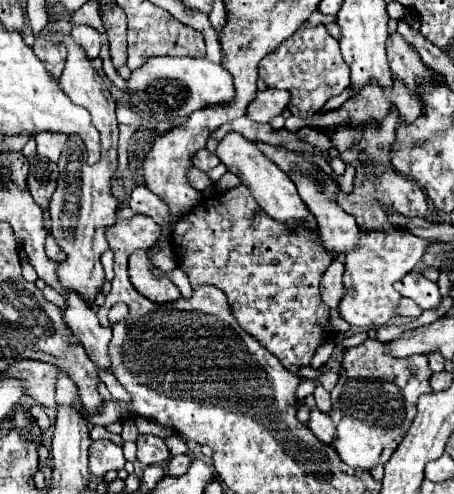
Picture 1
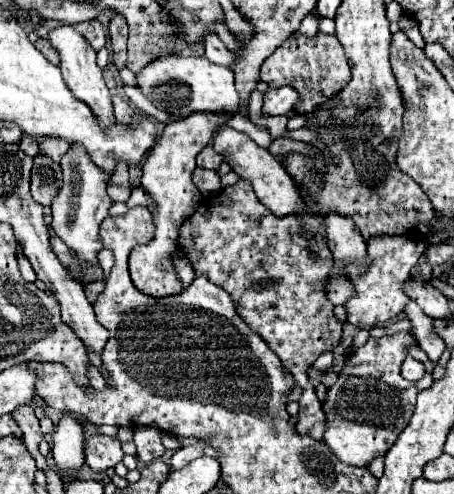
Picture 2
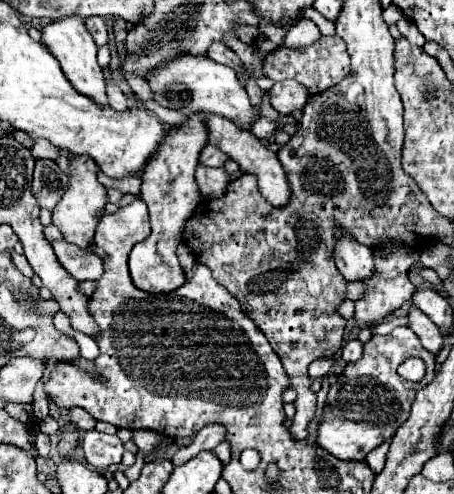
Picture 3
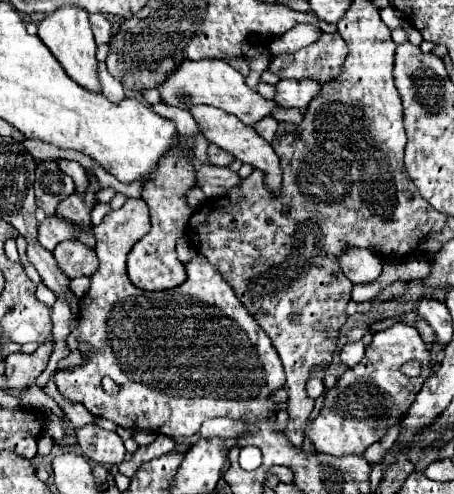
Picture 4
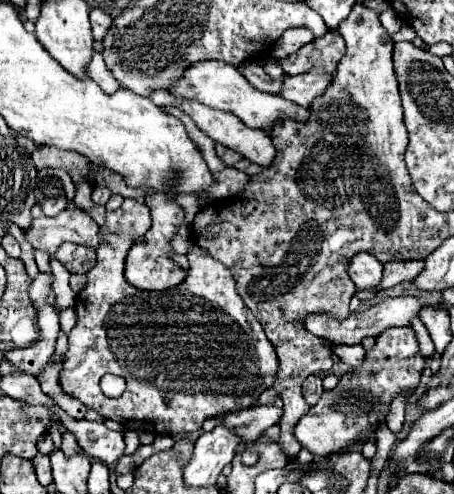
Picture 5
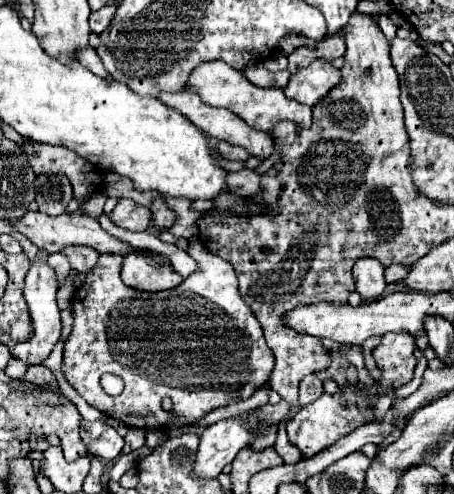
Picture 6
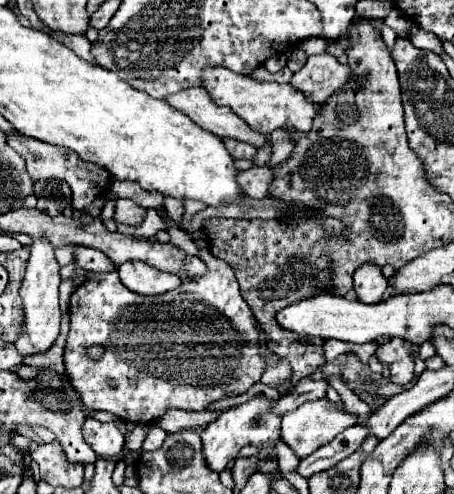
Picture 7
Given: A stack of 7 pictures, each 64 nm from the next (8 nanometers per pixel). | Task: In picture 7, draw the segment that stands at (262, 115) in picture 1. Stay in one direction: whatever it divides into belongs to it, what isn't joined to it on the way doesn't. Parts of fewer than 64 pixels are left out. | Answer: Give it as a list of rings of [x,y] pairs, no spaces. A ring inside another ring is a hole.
[[[320,54],[308,58],[302,70],[294,74],[292,86],[300,88],[302,92],[308,92],[308,96],[312,96],[316,104],[322,104],[344,86],[358,88],[360,80],[354,76],[348,64],[338,62],[330,54]]]

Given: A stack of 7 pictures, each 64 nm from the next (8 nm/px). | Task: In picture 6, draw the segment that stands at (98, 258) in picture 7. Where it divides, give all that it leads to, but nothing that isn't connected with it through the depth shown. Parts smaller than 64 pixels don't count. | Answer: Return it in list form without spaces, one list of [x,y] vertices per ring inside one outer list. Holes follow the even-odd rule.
[[[72,246],[72,248],[64,248],[66,256],[70,258],[70,264],[74,270],[78,272],[90,272],[96,264],[98,264],[98,258],[100,254],[94,250],[94,248],[88,248],[88,246]]]

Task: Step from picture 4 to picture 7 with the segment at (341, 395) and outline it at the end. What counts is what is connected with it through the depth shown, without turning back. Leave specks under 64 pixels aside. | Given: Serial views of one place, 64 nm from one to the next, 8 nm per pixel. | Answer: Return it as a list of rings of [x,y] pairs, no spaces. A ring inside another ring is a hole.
[[[392,338],[376,352],[380,362],[390,364],[390,380],[396,384],[408,384],[414,378],[414,360],[410,358],[410,344],[400,338]],[[322,398],[322,400],[314,400],[314,402],[304,402],[294,412],[286,412],[282,416],[280,436],[282,436],[284,444],[288,444],[296,456],[306,458],[320,446],[328,444],[336,434],[340,434],[342,430],[346,430],[348,426],[354,426],[354,424],[356,424],[356,416],[332,408],[332,402],[328,402],[328,398]]]

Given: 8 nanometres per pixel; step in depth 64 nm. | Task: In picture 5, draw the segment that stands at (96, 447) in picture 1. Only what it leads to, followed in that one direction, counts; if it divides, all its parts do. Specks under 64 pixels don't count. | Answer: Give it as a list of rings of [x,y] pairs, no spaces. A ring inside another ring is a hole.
[[[66,420],[66,426],[76,434],[80,448],[98,458],[104,464],[114,464],[124,454],[124,438],[122,432],[108,430],[104,422],[88,422],[88,420]]]

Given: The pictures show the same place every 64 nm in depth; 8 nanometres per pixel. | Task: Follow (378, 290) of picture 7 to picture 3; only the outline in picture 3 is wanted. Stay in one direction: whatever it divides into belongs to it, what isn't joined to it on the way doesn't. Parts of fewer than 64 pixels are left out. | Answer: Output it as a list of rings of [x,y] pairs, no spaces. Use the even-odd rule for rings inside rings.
[[[340,236],[336,244],[334,262],[348,282],[366,280],[376,272],[372,250],[364,248],[362,244],[356,244],[354,240],[348,240],[348,236]]]

